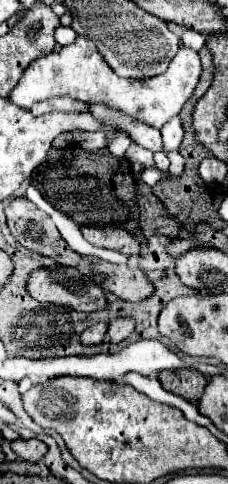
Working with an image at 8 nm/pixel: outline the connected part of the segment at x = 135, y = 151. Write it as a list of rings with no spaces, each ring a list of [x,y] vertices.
[[[132,143],[132,145],[128,147],[126,157],[128,157],[132,163],[140,163],[140,165],[144,165],[146,169],[154,167],[154,153],[152,153],[152,151],[148,151],[148,149],[138,147],[136,143]]]

